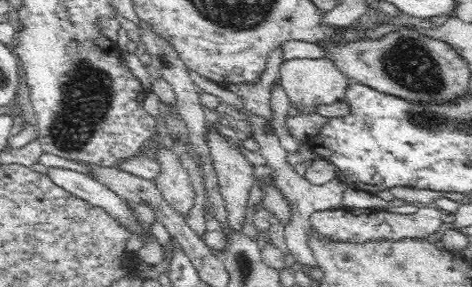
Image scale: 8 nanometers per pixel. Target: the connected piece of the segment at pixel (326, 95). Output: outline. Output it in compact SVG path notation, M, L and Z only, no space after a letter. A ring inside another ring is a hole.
M327 57L319 59L283 59L278 65L279 82L283 94L287 94L290 107L295 107L300 114L316 113L317 107L332 104L345 98L347 85L353 83Z

